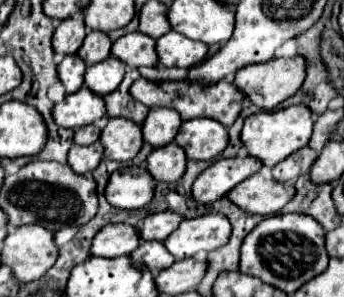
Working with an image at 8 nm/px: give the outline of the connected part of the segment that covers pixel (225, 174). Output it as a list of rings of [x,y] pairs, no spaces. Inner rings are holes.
[[[221,158],[205,168],[191,186],[193,198],[201,204],[211,204],[223,198],[231,188],[249,178],[261,168],[253,158]]]

